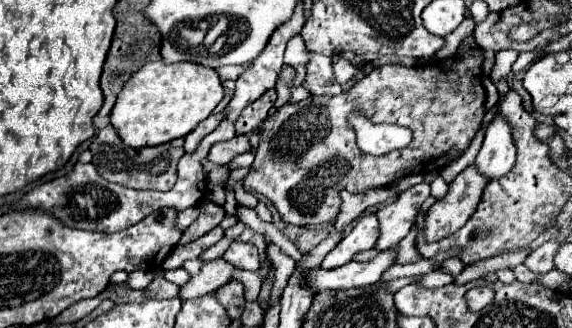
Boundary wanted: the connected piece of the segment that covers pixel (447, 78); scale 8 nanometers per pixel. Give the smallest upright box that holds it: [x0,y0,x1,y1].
[244,47,486,225]

